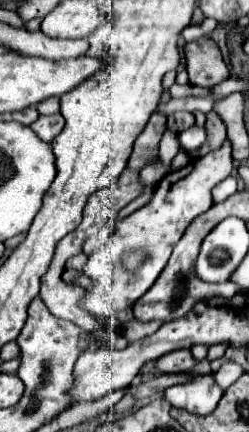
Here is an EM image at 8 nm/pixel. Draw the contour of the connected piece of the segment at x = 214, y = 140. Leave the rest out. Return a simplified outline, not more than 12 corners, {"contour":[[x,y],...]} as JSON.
{"contour":[[214,111],[206,115],[208,137],[200,149],[190,153],[198,159],[218,149],[226,139],[226,125]]}

